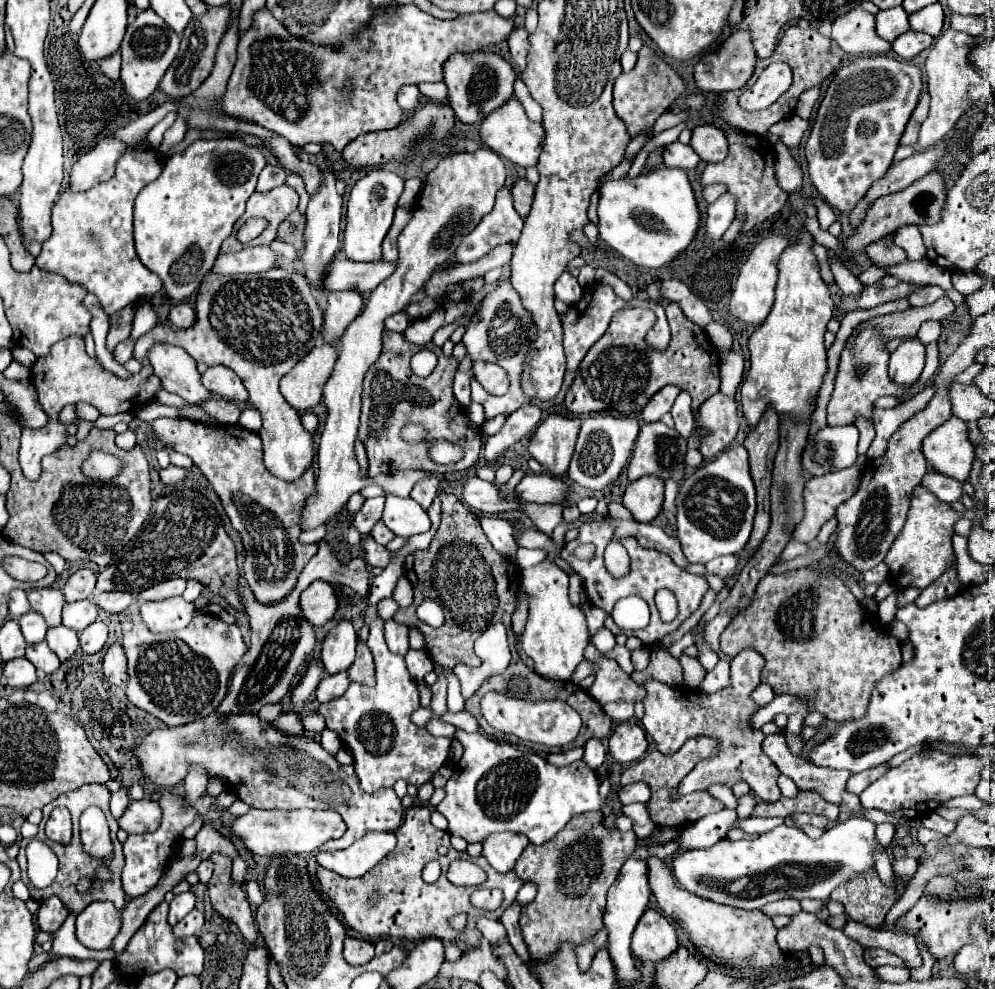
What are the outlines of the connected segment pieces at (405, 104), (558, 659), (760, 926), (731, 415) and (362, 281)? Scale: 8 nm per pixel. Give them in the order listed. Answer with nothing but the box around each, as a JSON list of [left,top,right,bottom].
[[397,85,421,111],[521,561,589,681],[645,855,785,971],[699,393,739,461],[325,259,397,293]]

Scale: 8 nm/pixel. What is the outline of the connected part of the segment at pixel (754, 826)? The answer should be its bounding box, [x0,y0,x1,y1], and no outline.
[739,817,783,835]

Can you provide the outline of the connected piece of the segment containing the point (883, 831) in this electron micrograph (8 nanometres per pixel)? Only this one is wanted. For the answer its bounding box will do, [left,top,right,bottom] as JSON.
[876,823,895,847]

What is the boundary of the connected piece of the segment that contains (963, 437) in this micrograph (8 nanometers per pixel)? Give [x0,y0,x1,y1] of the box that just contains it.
[923,417,975,481]

